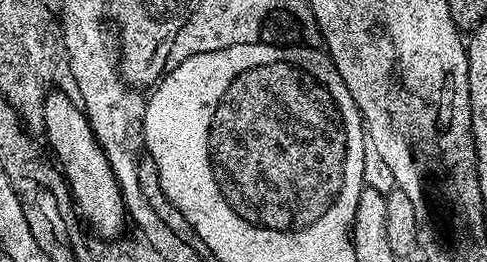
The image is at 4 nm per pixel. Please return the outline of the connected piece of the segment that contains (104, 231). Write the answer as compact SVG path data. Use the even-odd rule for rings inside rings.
M53 90L44 98L42 116L44 115L44 131L48 134L47 146L50 151L52 146L51 154L64 178L68 180L68 190L72 193L79 218L86 223L88 219L87 226L92 226L104 241L112 241L125 234L126 212L120 186L116 184L106 153L96 140L96 134L92 132L88 116L84 114L81 104L69 95Z

